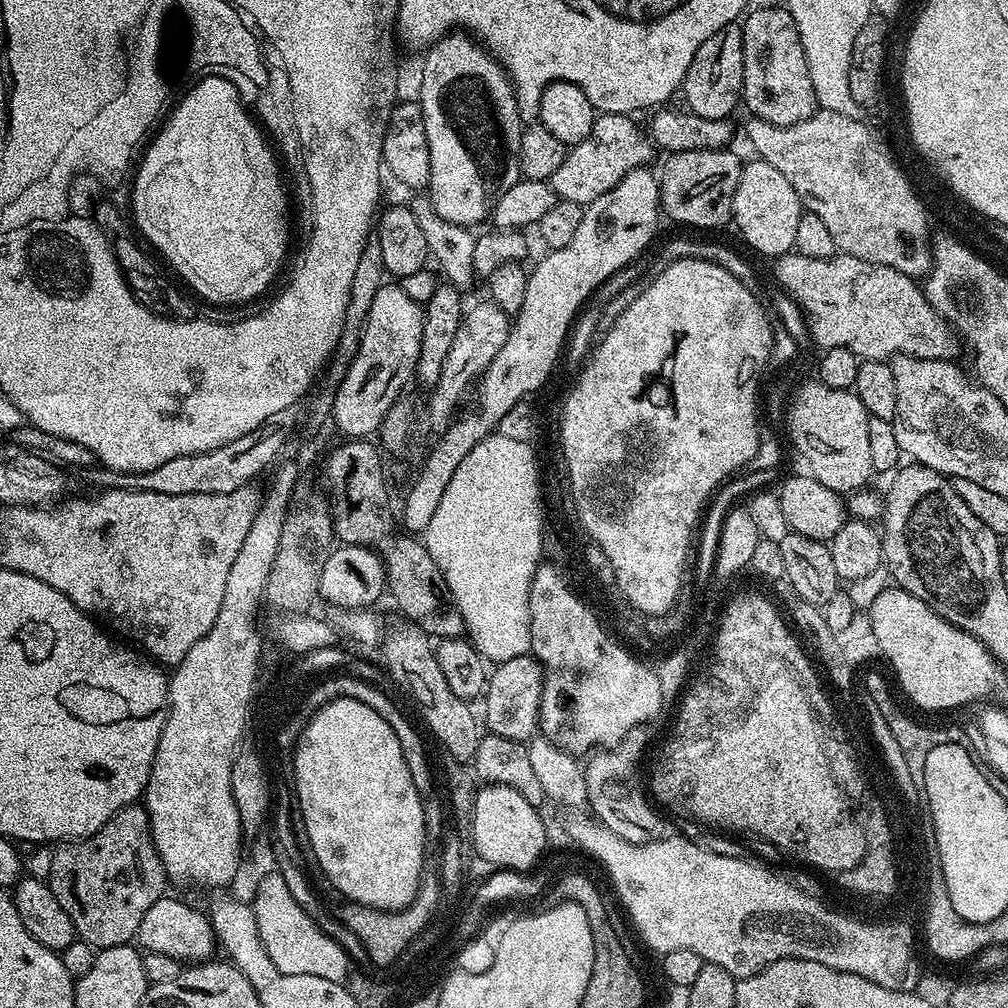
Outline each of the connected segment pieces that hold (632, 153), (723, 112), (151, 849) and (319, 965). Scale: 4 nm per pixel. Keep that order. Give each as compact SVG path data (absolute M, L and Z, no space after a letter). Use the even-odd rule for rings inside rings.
M628 114L597 115L590 134L567 149L565 160L550 179L550 185L559 199L586 206L594 202L594 198L606 194L626 174L649 163L654 145L647 131L632 120L635 119Z
M733 22L722 26L718 34L710 34L702 46L694 54L694 62L690 62L690 70L686 70L682 85L682 96L688 103L687 111L702 118L729 119L736 107L741 107L744 95L744 29L739 23Z
M139 803L128 804L122 810L118 810L118 814L114 814L114 818L110 818L110 822L106 822L106 826L102 826L99 832L61 843L57 848L60 849L52 856L46 882L58 898L62 910L70 914L77 937L97 950L132 944L137 939L142 918L146 918L146 910L150 910L150 906L154 906L154 902L158 902L160 897L165 895L167 888L164 887L169 887L170 884L156 843L152 841L148 809Z
M299 908L298 916L262 916L260 912L254 914L257 922L256 936L266 946L278 970L284 974L311 974L340 984L347 981L348 968L350 970L347 953L319 927L307 909Z

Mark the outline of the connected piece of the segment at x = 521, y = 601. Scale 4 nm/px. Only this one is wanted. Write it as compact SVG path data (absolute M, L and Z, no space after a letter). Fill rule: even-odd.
M493 434L484 440L475 441L471 446L473 448L468 453L464 452L459 457L460 465L454 470L454 476L450 478L448 492L442 494L442 500L438 502L434 516L424 527L422 541L433 556L434 562L437 563L438 570L445 576L446 586L449 588L452 600L464 619L464 631L467 639L472 641L472 645L480 651L480 655L484 657L485 661L501 664L510 658L527 656L532 650L532 623L528 613L528 595L534 574L542 563L541 544L545 535L540 532L540 525L545 522L538 518L538 514L534 510L534 480L542 473L542 468L538 463L537 453L532 453L533 445L529 442L514 442L511 434Z

